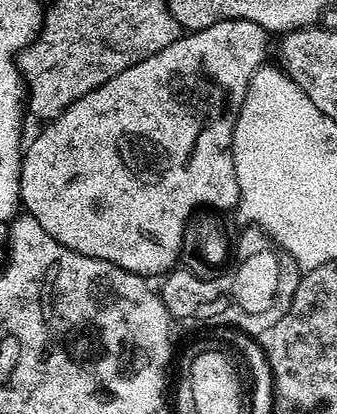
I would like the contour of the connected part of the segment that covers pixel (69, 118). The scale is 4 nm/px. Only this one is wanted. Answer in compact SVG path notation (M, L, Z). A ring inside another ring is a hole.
M226 19L220 23L209 25L200 31L180 34L165 49L161 49L153 57L145 57L145 61L137 61L137 65L129 65L125 73L117 73L105 85L85 93L73 105L69 105L56 119L50 120L47 127L31 144L26 144L23 153L23 164L19 174L19 198L21 207L28 215L41 221L41 229L49 233L61 245L73 249L82 255L97 257L101 261L109 261L121 269L133 272L134 275L163 277L176 266L176 255L183 249L183 232L187 230L187 220L192 218L194 207L204 203L204 208L220 207L227 211L236 206L239 201L239 186L237 173L231 156L231 134L235 128L235 117L239 106L247 92L253 73L264 66L263 58L267 55L268 32L261 25L244 19Z

